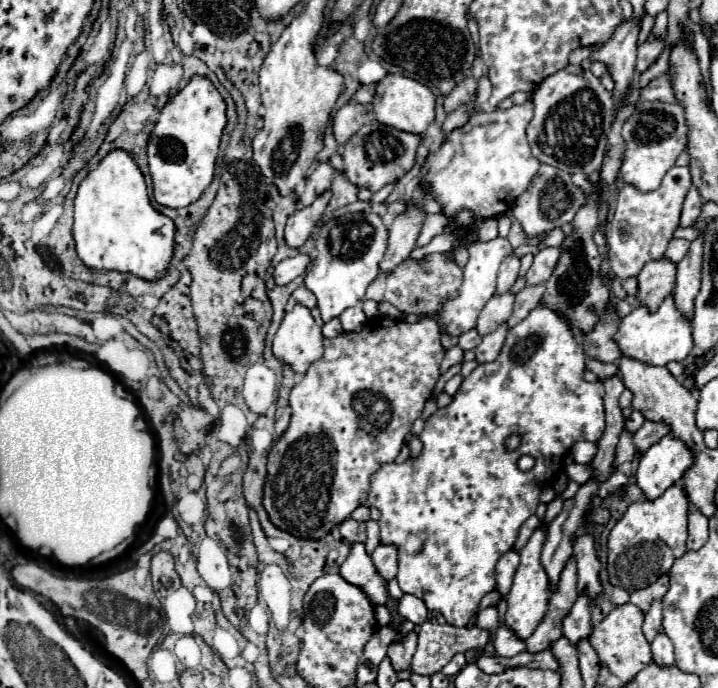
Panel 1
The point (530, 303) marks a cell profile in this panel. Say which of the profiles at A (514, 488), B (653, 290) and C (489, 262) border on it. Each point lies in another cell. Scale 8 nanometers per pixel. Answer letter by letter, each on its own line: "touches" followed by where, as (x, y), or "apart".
A: touches (525, 317)
B: apart
C: apart

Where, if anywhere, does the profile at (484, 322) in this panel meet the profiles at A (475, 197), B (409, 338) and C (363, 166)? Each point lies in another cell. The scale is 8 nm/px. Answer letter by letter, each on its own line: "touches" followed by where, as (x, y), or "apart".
A: apart
B: apart
C: apart

